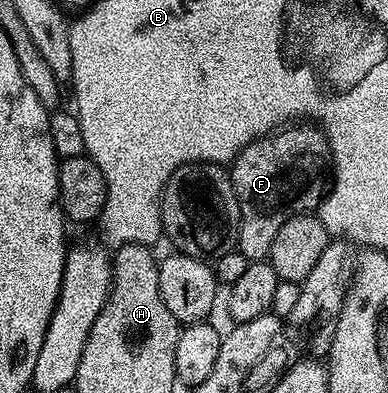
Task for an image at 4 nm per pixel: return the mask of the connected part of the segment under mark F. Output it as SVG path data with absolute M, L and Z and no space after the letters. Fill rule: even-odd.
M294 122L289 126L283 126L268 136L262 136L258 140L252 141L248 146L244 146L239 150L237 156L234 157L232 163L229 165L228 171L230 173L230 181L234 187L234 193L238 199L238 226L236 229L236 244L237 251L244 254L244 258L248 261L266 260L270 255L270 247L272 246L272 238L276 238L276 233L280 231L280 226L284 226L284 222L288 222L288 218L293 216L301 216L303 214L310 214L321 205L327 191L328 191L328 161L331 159L330 145L326 142L326 135L322 129L310 122Z

